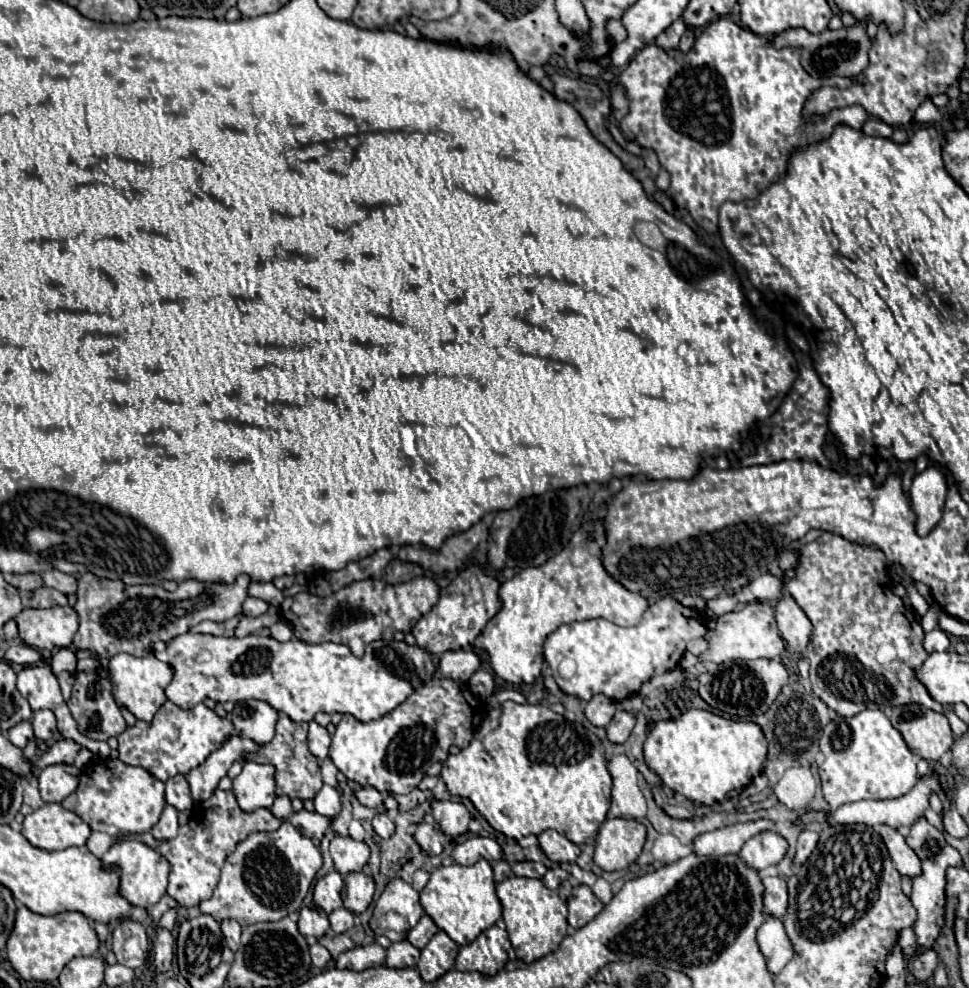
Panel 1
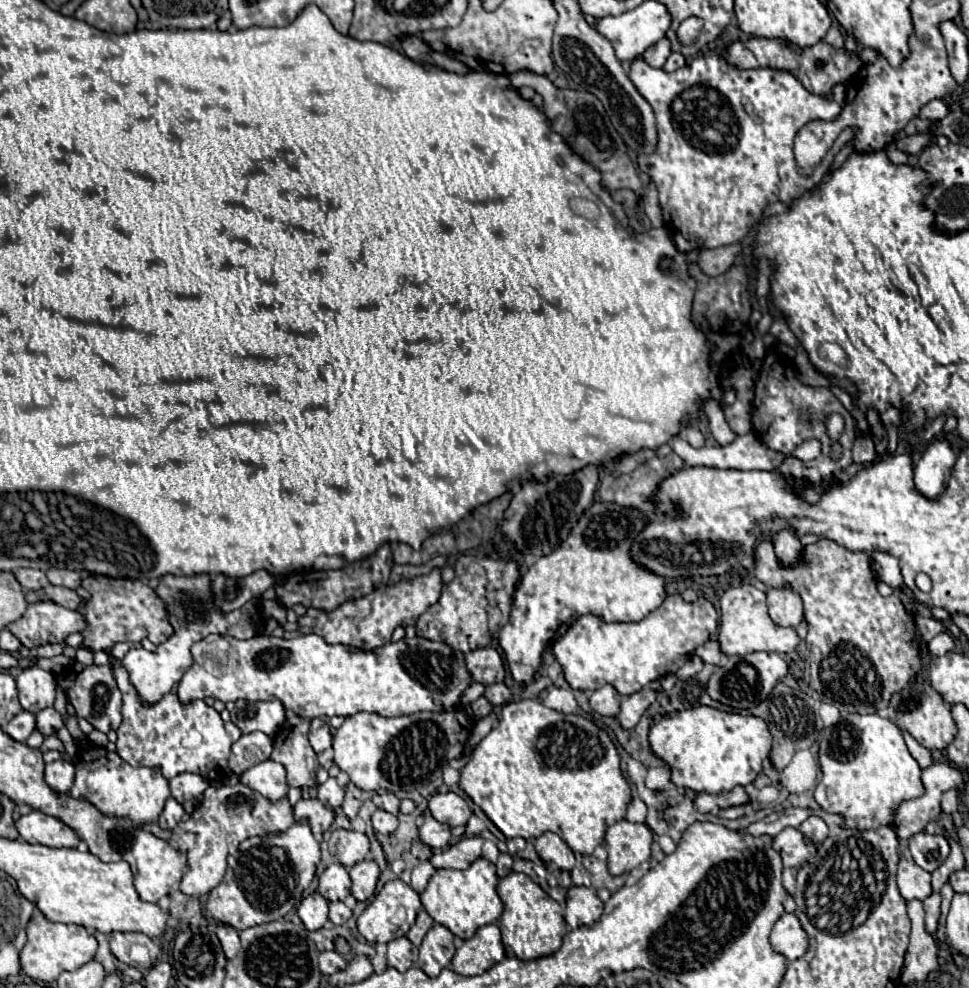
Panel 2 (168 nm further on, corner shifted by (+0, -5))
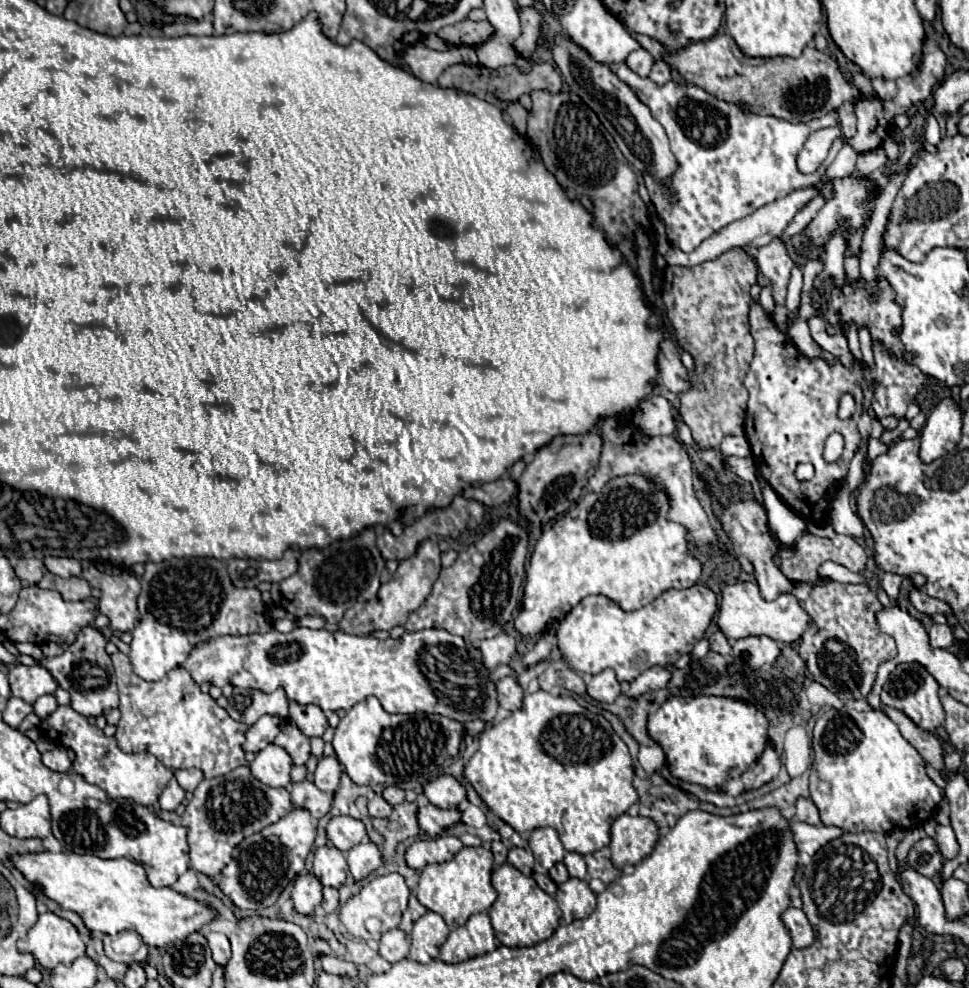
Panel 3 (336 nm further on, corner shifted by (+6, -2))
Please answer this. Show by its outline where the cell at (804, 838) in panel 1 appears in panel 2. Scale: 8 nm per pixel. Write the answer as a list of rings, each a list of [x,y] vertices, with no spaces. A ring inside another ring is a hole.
[[[819,817],[807,819],[807,821],[803,823],[803,827],[799,827],[799,831],[803,833],[805,841],[807,841],[807,843],[813,843],[813,845],[821,845],[823,839],[827,837],[827,833],[829,833],[827,825],[825,825],[823,819],[819,819]]]

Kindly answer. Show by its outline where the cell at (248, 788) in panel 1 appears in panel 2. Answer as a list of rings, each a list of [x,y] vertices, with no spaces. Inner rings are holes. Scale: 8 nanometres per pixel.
[[[263,761],[241,775],[241,783],[247,785],[251,791],[261,793],[269,803],[275,803],[285,797],[287,793],[287,779],[285,767],[275,761]]]

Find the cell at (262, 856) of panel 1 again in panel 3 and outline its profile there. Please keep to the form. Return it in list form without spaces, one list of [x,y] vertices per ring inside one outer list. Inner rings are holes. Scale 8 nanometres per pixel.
[[[293,808],[279,822],[245,838],[237,848],[233,860],[223,868],[219,888],[231,898],[231,902],[245,910],[261,910],[273,906],[283,888],[295,880],[303,870],[305,858],[311,852],[315,840],[315,826],[305,808]]]

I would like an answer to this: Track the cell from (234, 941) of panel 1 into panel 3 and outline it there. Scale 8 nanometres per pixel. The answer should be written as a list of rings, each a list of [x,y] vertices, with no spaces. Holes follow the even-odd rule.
[[[207,932],[207,942],[209,942],[209,948],[213,952],[213,960],[221,966],[227,964],[229,956],[231,956],[231,946],[229,946],[229,940],[225,934],[219,934],[219,932]]]

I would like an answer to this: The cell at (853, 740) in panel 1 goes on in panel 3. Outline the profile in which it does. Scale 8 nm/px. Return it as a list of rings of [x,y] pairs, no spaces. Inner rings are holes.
[[[849,706],[841,710],[827,710],[815,722],[813,732],[813,768],[809,776],[811,800],[817,804],[821,822],[825,826],[839,826],[847,832],[891,832],[895,828],[915,828],[925,824],[943,800],[943,788],[939,788],[925,772],[925,760],[921,754],[901,736],[895,722],[891,722],[881,710],[857,712]]]

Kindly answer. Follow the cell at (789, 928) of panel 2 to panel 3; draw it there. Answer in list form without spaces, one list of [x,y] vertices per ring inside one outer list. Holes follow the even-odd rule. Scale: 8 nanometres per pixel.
[[[793,906],[787,908],[783,912],[783,922],[785,922],[785,926],[791,932],[791,938],[793,938],[793,946],[795,948],[807,948],[807,946],[813,944],[815,932],[813,932],[813,928],[811,928],[811,924],[809,924],[809,920],[807,920],[807,916],[805,916],[803,910],[793,908]]]

